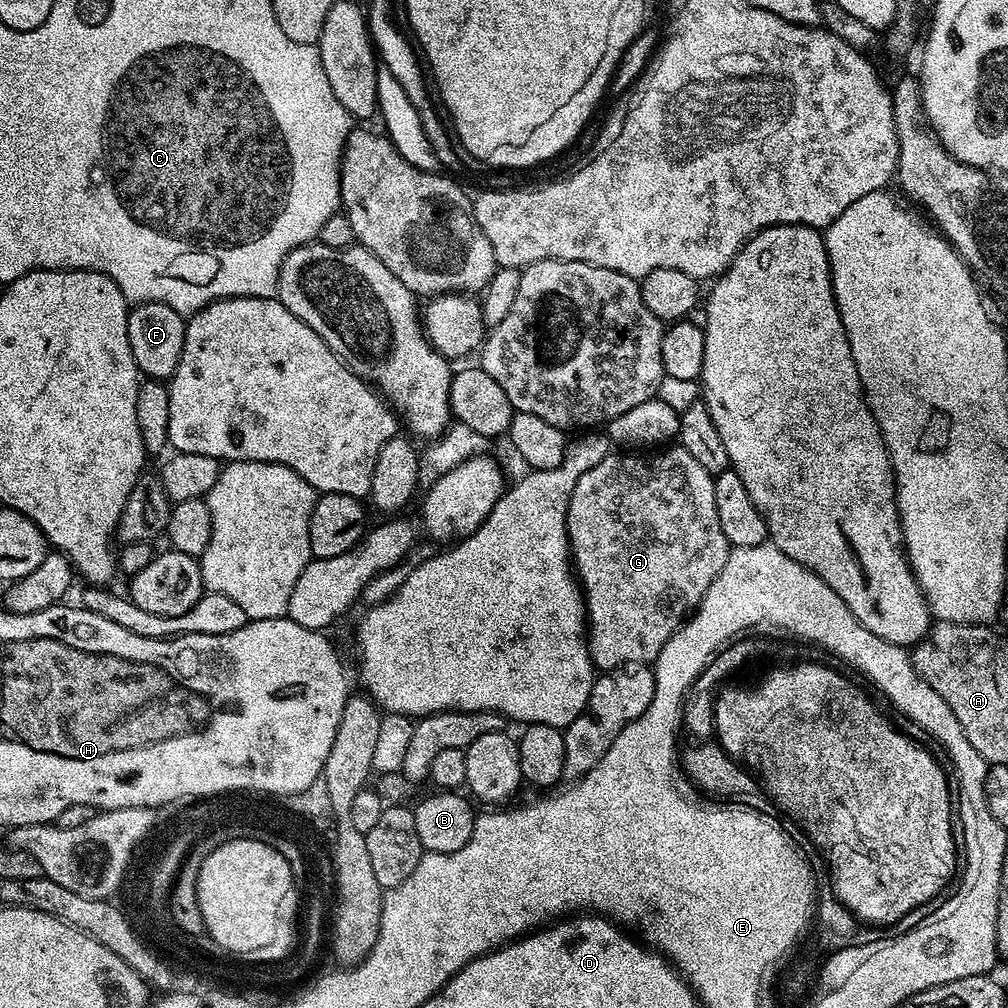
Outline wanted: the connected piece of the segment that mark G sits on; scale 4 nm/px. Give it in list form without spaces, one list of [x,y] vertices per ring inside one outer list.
[[[668,446],[651,454],[628,455],[632,456],[610,454],[602,458],[598,466],[590,466],[590,470],[582,472],[572,485],[568,503],[568,544],[572,548],[574,572],[580,581],[584,610],[588,614],[588,653],[592,656],[593,665],[600,670],[625,668],[627,664],[651,665],[655,662],[664,643],[685,623],[686,617],[699,604],[706,590],[710,590],[710,582],[714,582],[722,566],[726,566],[730,551],[726,534],[722,534],[722,526],[718,522],[718,509],[714,503],[714,476],[702,468],[694,455],[688,454],[681,446]]]

